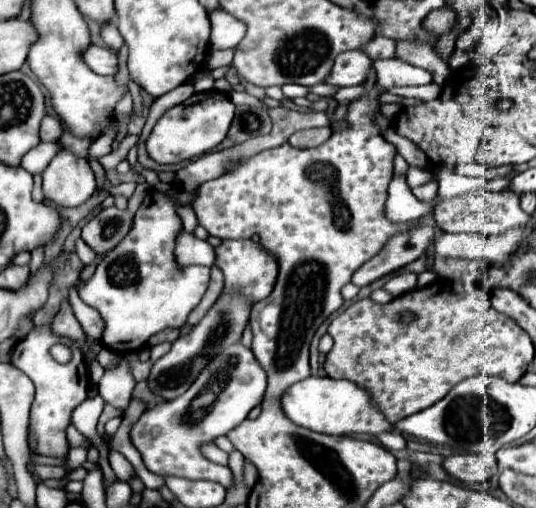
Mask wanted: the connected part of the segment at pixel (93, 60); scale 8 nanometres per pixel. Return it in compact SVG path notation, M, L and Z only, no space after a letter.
M90 45L90 47L84 51L82 59L84 59L84 63L86 63L92 71L96 71L96 73L100 73L100 75L116 75L118 59L116 59L116 55L114 55L110 49L106 49L106 47Z

